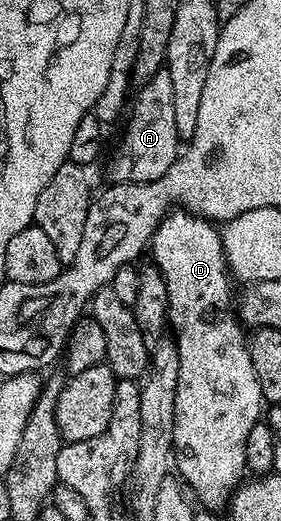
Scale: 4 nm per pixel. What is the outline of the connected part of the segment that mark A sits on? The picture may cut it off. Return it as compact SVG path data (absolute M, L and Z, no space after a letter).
M167 71L156 73L146 85L136 90L128 115L125 134L109 157L108 180L113 183L154 183L176 163L179 156L171 75Z

